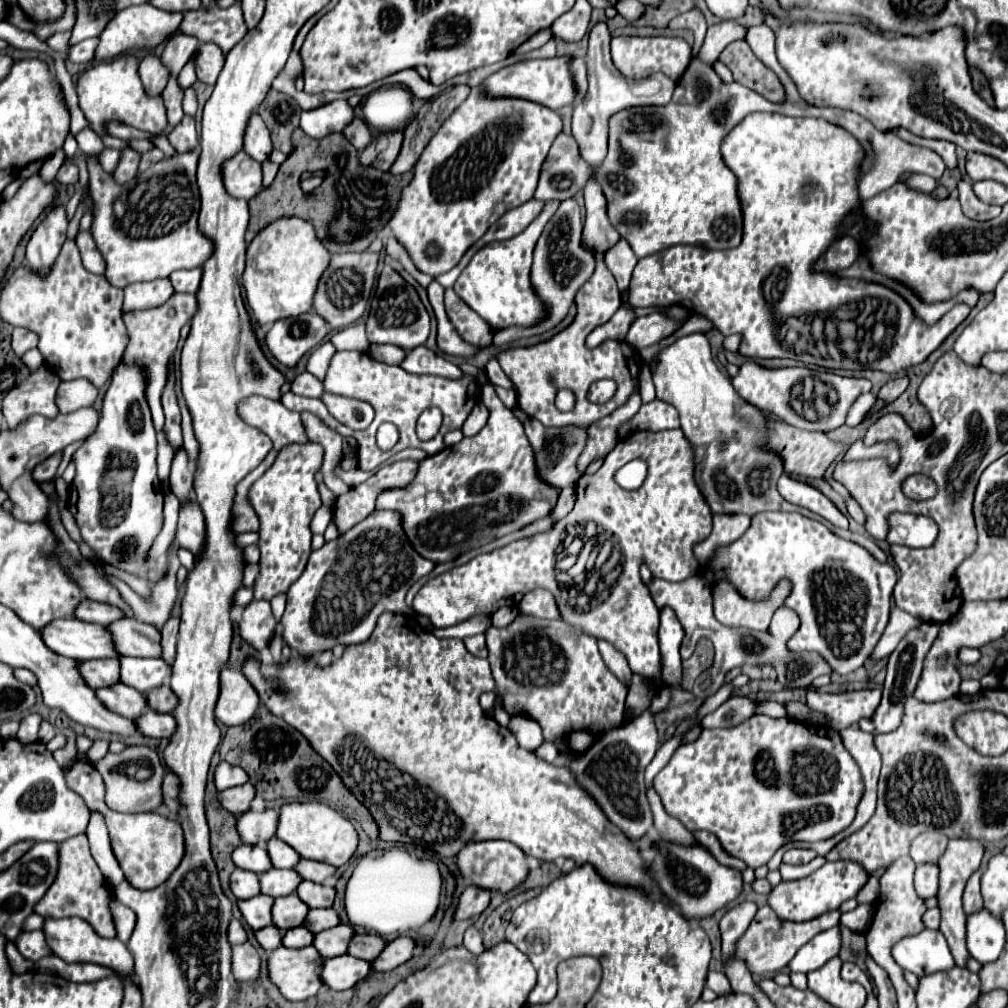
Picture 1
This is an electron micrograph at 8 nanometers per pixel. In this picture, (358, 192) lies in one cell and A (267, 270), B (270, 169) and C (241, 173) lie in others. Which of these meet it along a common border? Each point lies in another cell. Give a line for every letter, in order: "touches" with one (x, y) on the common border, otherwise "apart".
A: touches (300, 218)
B: touches (274, 178)
C: touches (255, 194)

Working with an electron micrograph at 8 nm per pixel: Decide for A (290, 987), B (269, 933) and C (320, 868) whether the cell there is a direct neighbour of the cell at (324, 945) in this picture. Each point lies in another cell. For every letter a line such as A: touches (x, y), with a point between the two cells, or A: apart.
A: touches (317, 951)
B: apart
C: apart

